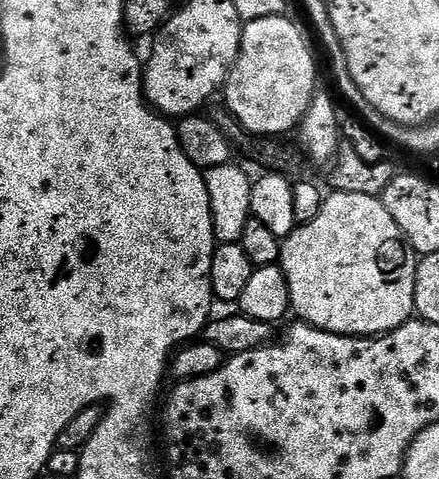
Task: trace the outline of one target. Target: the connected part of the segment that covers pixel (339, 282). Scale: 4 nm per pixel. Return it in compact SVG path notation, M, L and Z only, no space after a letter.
M330 192L326 196L323 207L315 219L306 225L298 225L291 236L284 238L281 242L280 267L283 275L287 279L287 291L291 291L291 309L294 314L298 313L300 320L306 325L314 325L317 329L322 329L328 333L338 333L344 337L380 337L382 333L390 333L406 325L415 313L415 275L417 274L418 254L410 249L405 241L403 231L395 224L395 219L391 219L391 214L387 212L387 207L383 207L380 197L371 195L355 195L354 193Z

